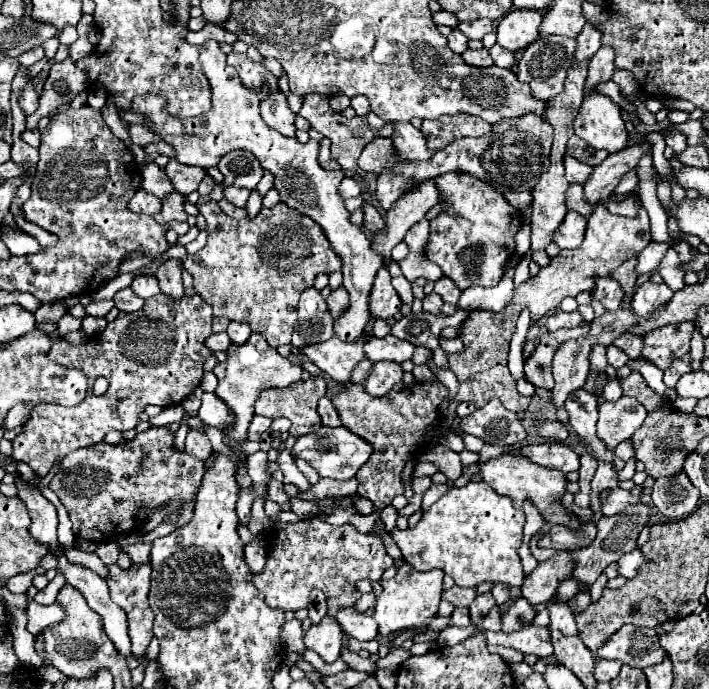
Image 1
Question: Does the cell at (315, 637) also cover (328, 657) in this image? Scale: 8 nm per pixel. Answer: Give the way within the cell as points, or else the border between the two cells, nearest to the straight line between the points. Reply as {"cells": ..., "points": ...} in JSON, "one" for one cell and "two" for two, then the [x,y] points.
{"cells":"one","points":[[321,648]]}

